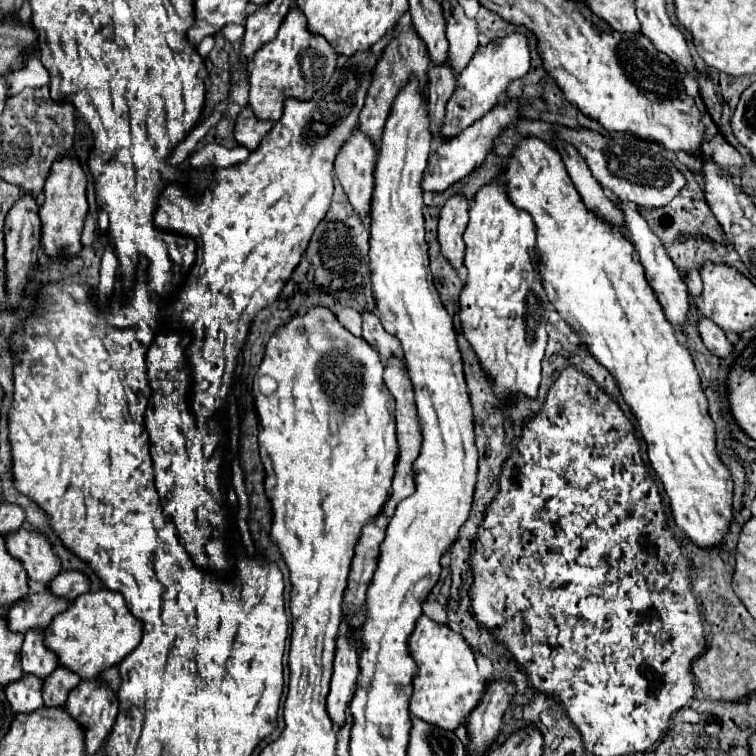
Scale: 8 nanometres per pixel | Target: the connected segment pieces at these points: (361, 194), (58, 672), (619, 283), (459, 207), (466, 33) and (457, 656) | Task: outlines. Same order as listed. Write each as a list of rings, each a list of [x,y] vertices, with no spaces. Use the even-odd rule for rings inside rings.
[[[355,129],[347,145],[343,145],[339,159],[335,159],[335,175],[339,177],[349,203],[361,221],[367,223],[371,215],[371,199],[375,191],[375,161],[377,149]]]
[[[59,665],[47,679],[43,685],[43,701],[47,707],[59,707],[65,705],[67,701],[67,693],[71,691],[71,687],[75,687],[81,681],[81,677],[77,673],[73,673],[71,669]]]
[[[531,137],[531,141],[523,141],[523,145],[519,145],[505,171],[511,203],[519,209],[525,209],[537,227],[535,253],[539,257],[539,271],[543,273],[543,287],[557,313],[579,331],[579,339],[587,345],[589,353],[617,379],[625,403],[631,407],[641,425],[651,467],[665,487],[671,515],[677,527],[685,531],[693,545],[703,551],[713,551],[723,545],[733,521],[733,477],[717,453],[715,423],[709,415],[707,397],[703,393],[699,373],[693,365],[691,351],[677,341],[671,325],[667,325],[665,313],[645,279],[645,269],[635,259],[635,247],[625,237],[627,225],[621,207],[605,193],[603,185],[593,177],[591,169],[577,153],[577,149],[573,149],[573,145],[557,141],[557,151],[545,141]]]
[[[453,195],[441,209],[439,217],[439,245],[443,257],[451,263],[453,269],[463,269],[463,233],[469,221],[469,205],[463,195]]]
[[[457,5],[451,13],[447,13],[447,39],[449,39],[449,65],[455,75],[471,61],[475,49],[479,47],[477,41],[477,23],[463,13],[463,7]]]
[[[421,615],[413,635],[409,637],[409,649],[419,667],[419,673],[413,677],[413,697],[409,703],[409,711],[431,725],[455,731],[481,703],[487,687],[487,681],[477,671],[471,647],[461,633]]]

